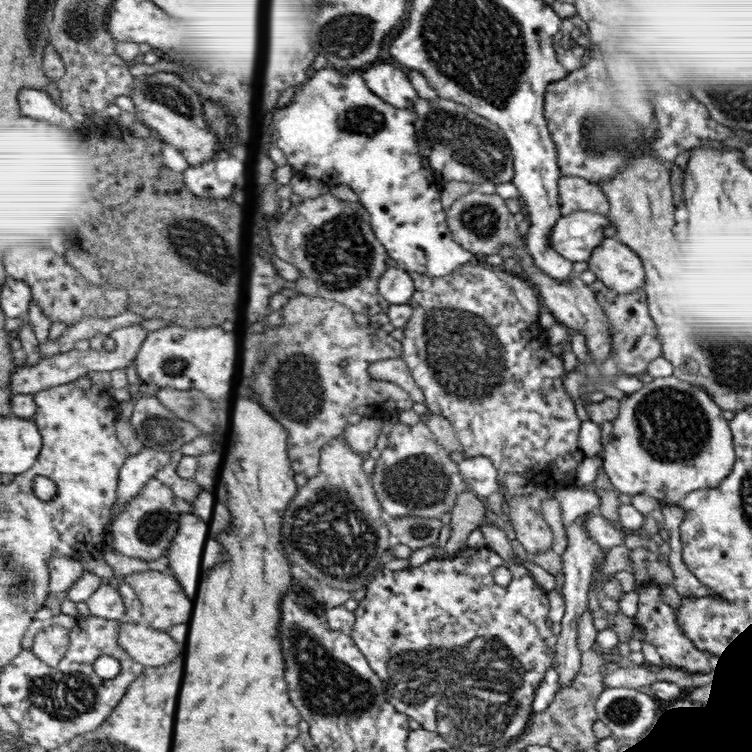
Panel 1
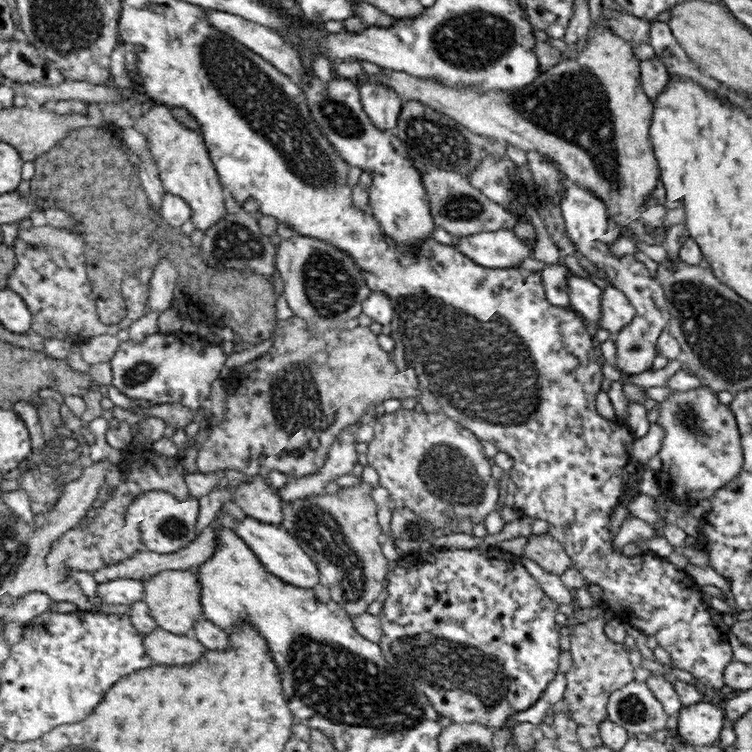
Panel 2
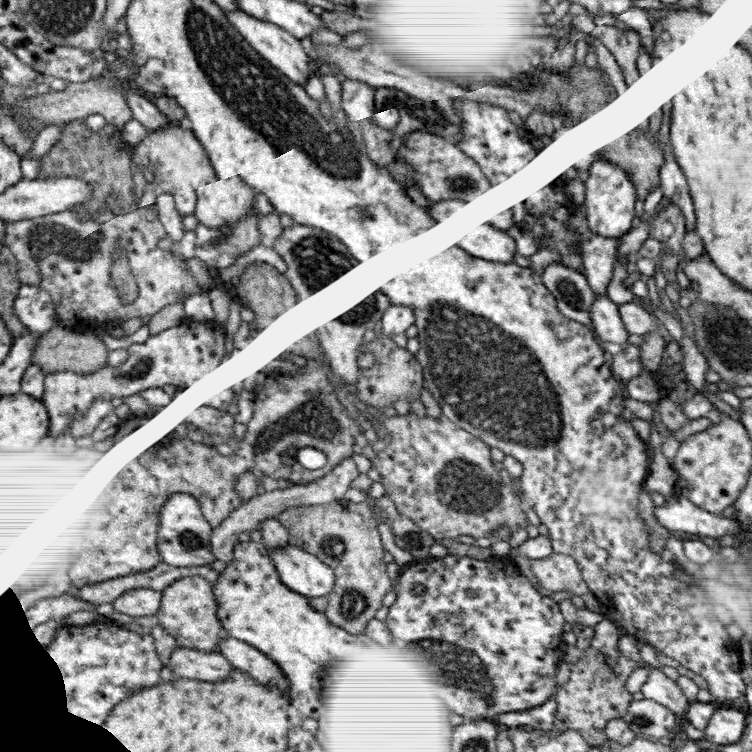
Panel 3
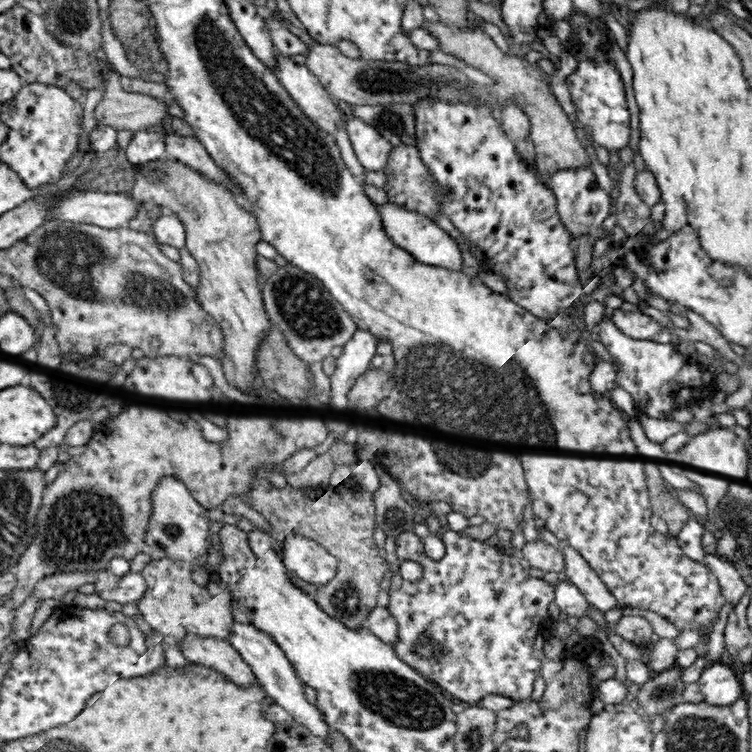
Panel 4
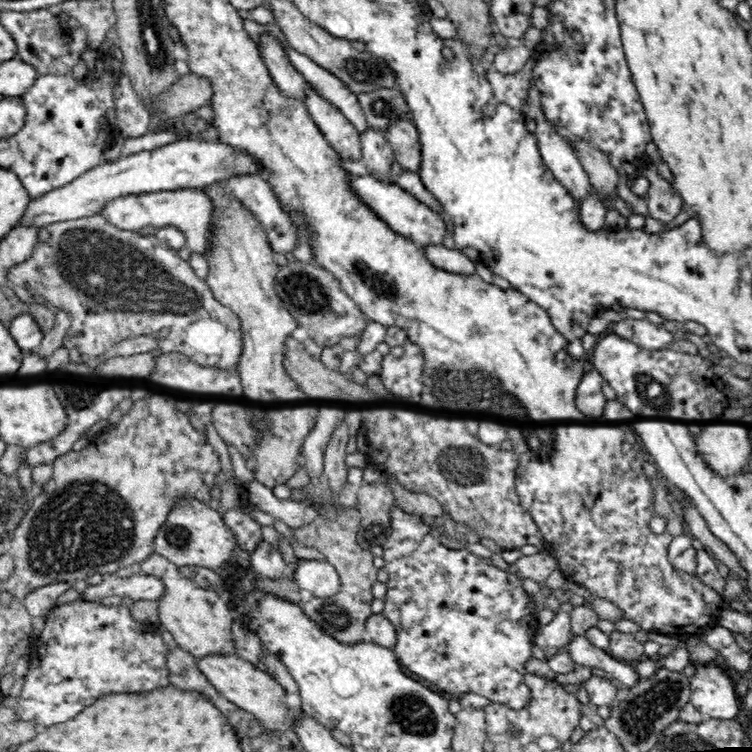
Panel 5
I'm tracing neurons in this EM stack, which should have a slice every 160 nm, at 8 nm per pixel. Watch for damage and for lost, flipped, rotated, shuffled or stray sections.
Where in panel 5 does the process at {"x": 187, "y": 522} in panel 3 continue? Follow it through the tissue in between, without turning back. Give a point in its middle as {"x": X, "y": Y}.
{"x": 195, "y": 534}

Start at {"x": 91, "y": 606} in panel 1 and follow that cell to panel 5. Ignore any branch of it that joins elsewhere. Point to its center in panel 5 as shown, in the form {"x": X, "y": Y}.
{"x": 141, "y": 587}

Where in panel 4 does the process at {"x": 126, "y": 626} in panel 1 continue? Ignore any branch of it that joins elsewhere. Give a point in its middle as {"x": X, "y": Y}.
{"x": 222, "y": 655}

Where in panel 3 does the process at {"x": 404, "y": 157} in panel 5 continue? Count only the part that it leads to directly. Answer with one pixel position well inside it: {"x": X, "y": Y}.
{"x": 444, "y": 171}

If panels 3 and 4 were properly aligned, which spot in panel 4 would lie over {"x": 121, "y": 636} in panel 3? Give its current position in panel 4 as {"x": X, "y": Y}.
{"x": 98, "y": 624}

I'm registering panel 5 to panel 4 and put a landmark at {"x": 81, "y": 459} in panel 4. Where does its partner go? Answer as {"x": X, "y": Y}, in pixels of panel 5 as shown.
{"x": 85, "y": 461}

